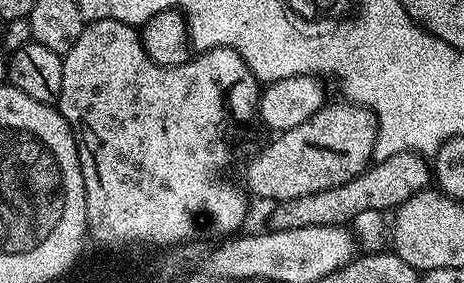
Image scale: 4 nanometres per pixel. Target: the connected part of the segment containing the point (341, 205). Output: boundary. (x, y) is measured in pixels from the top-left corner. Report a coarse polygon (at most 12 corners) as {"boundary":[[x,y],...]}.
{"boundary":[[417,152],[392,154],[340,186],[275,203],[269,227],[346,226],[427,191]]}

